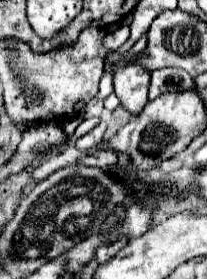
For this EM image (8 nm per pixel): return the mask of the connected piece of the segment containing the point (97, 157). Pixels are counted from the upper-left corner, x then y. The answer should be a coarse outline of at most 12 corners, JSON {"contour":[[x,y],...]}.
{"contour":[[95,151],[81,163],[105,167],[115,165],[119,155],[113,151]]}

